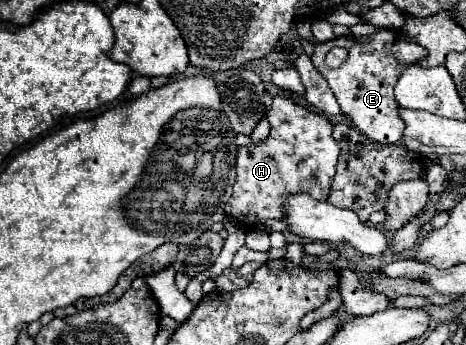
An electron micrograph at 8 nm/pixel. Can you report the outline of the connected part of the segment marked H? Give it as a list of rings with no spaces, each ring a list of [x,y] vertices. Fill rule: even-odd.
[[[274,96],[272,106],[268,110],[268,120],[270,120],[270,136],[266,140],[262,140],[262,144],[248,144],[238,148],[236,152],[236,186],[232,190],[230,200],[226,202],[224,210],[226,216],[232,218],[232,222],[240,228],[240,230],[254,230],[258,224],[264,224],[266,220],[282,220],[284,218],[284,202],[286,198],[290,198],[292,194],[310,194],[316,200],[326,200],[328,192],[330,192],[330,184],[336,172],[336,162],[338,162],[338,144],[332,138],[332,124],[326,116],[322,114],[314,114],[310,110],[306,110],[304,106],[296,104],[290,98],[282,98],[282,96]]]

